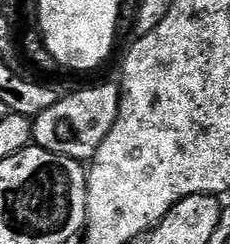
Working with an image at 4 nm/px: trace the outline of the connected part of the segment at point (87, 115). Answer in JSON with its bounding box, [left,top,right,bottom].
[33,84,122,161]

